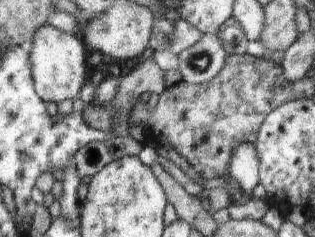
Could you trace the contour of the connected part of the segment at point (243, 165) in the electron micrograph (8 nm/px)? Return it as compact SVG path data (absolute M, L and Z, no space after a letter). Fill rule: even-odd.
M239 143L232 152L227 174L243 192L252 195L258 181L259 157L254 143Z

